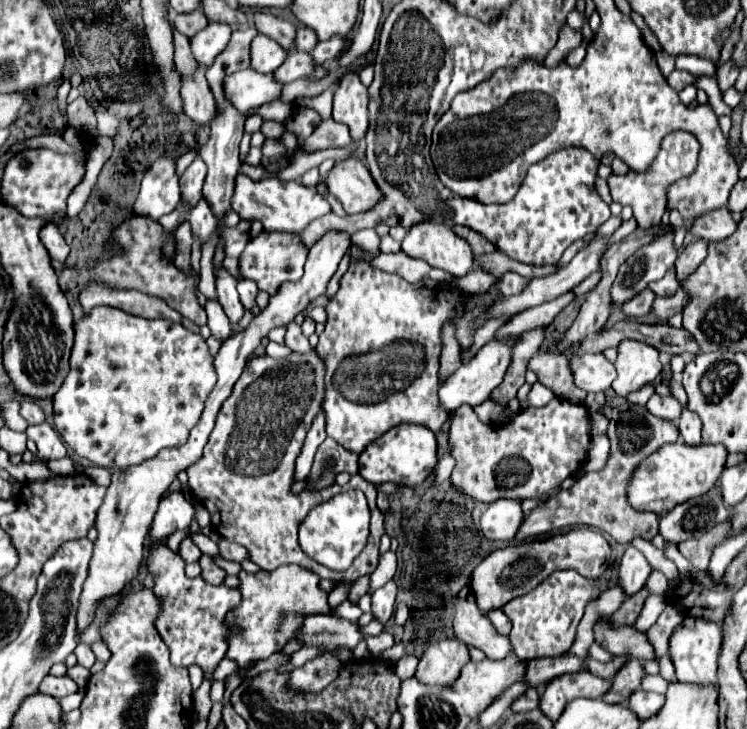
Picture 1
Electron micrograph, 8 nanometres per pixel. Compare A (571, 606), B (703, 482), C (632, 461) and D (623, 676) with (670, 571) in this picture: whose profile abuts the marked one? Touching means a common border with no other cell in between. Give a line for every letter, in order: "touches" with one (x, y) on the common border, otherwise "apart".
A: apart
B: apart
C: touches (641, 536)
D: apart

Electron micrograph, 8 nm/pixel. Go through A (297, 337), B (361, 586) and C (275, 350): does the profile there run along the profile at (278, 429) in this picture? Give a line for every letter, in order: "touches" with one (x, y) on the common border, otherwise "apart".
A: touches (303, 354)
B: touches (360, 577)
C: touches (278, 359)

